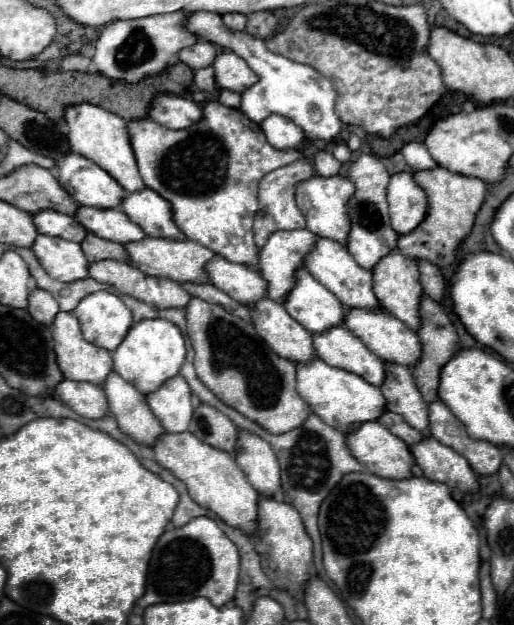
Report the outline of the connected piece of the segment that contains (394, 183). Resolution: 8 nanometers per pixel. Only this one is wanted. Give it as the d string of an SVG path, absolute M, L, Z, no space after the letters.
M400 172L390 178L388 204L390 218L398 234L414 232L414 228L418 228L418 224L426 220L426 192L422 192L422 188L414 182L414 176L410 172Z

